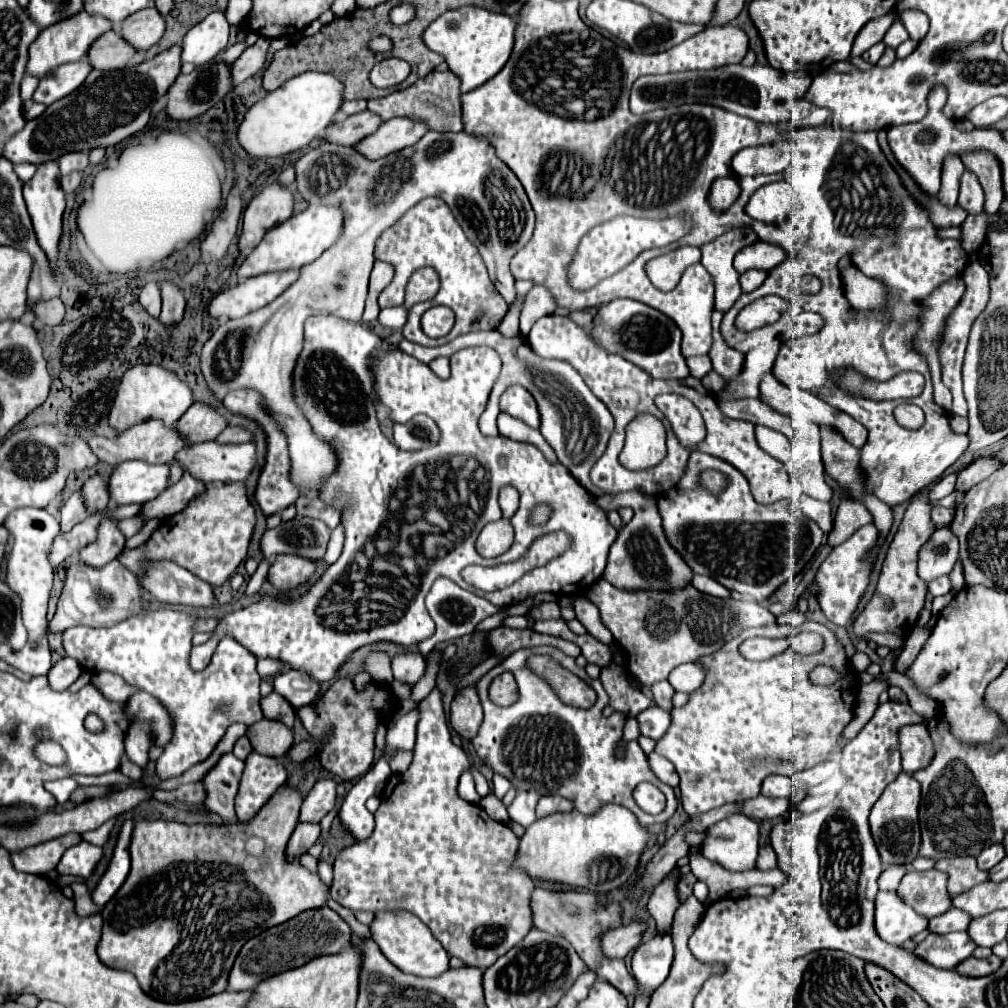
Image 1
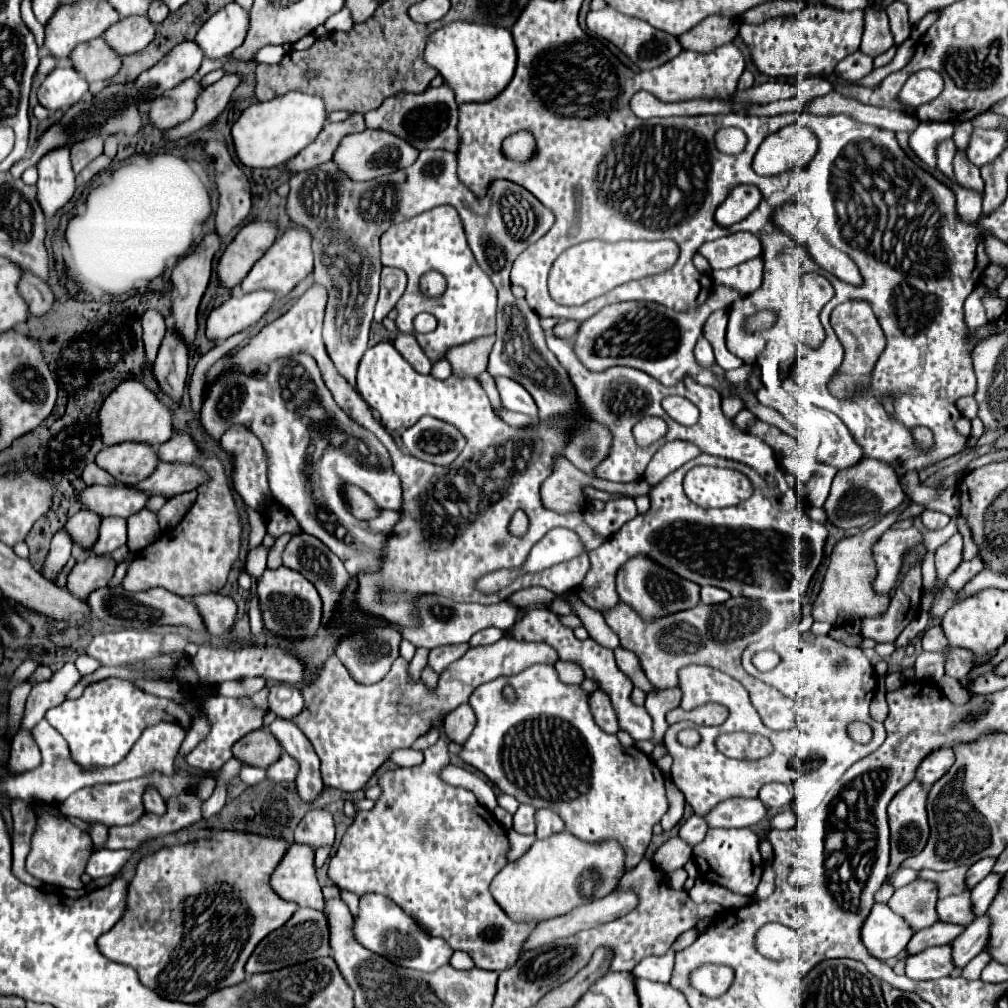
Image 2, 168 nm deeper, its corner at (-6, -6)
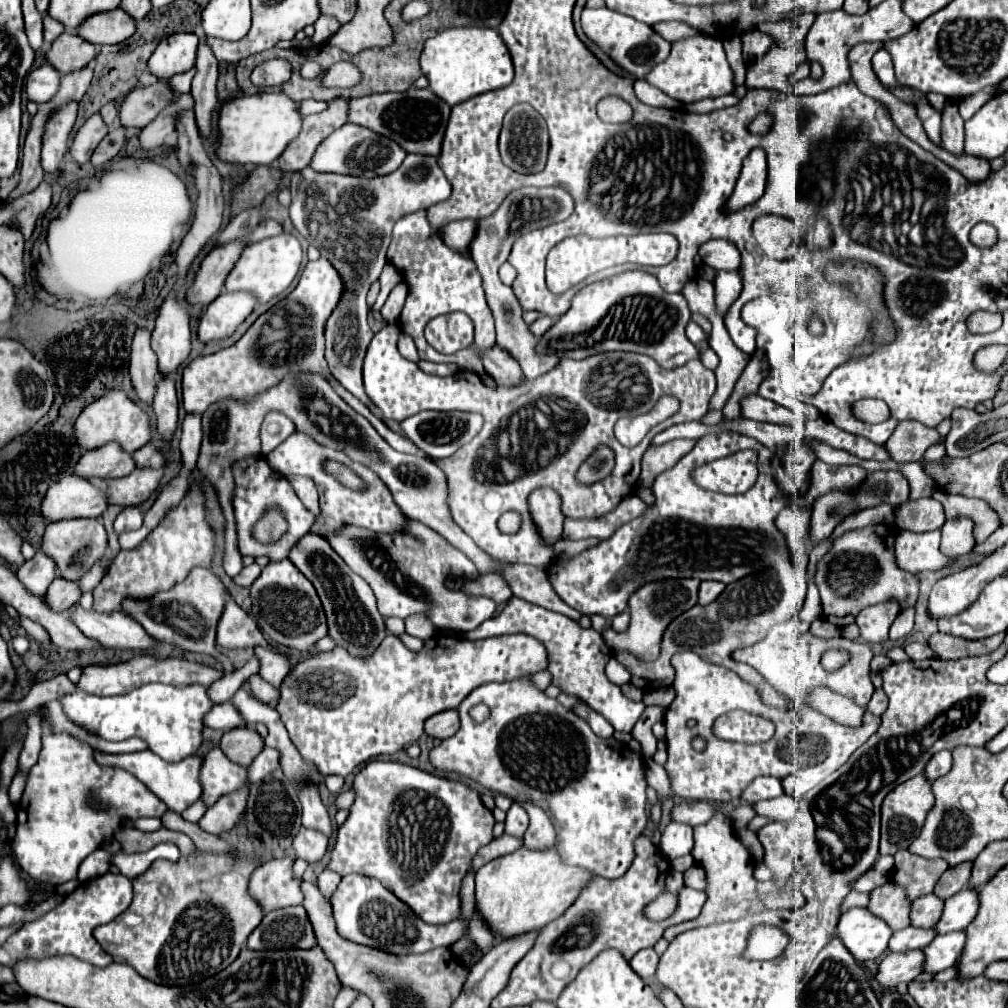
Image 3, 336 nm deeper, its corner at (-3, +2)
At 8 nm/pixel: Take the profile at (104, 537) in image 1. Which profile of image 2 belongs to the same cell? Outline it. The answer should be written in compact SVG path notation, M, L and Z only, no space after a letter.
M86 557L84 561L78 561L66 577L68 593L86 601L92 589L100 589L110 581L114 567L116 565L110 559L102 557Z

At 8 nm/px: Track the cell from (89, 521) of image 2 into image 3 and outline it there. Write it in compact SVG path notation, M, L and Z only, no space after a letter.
M61 519L47 525L41 549L57 561L57 575L75 581L81 579L89 571L89 567L105 555L107 533L101 519Z

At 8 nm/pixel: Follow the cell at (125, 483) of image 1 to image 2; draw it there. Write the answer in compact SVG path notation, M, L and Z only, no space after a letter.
M126 485L116 487L84 487L78 493L78 501L84 509L96 513L98 517L122 517L128 519L130 515L138 513L148 495L142 491L134 491Z

